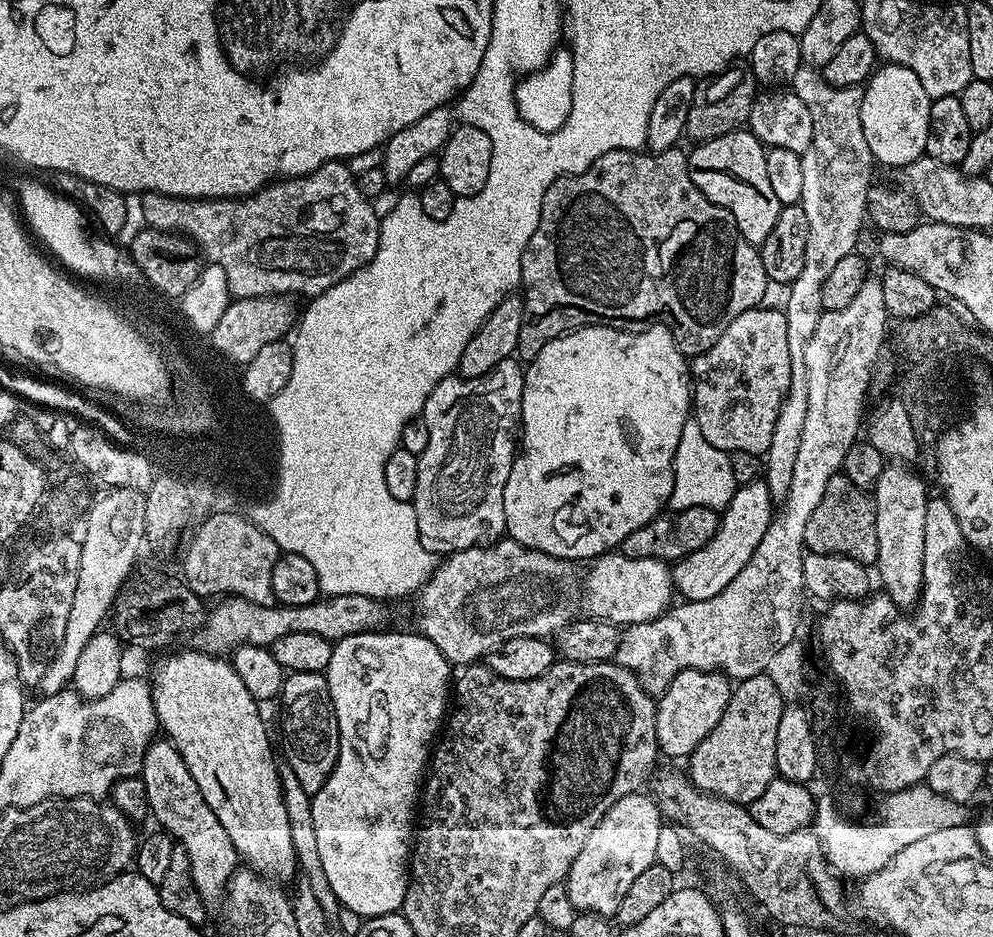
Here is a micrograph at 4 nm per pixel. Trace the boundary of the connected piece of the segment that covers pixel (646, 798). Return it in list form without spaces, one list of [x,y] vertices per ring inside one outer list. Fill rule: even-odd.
[[[643,791],[626,794],[626,798],[618,798],[614,806],[594,826],[590,838],[586,838],[586,846],[582,846],[582,854],[574,858],[574,866],[570,866],[566,877],[566,887],[570,894],[570,902],[574,902],[577,913],[596,912],[600,916],[615,917],[618,906],[622,906],[622,898],[626,898],[626,890],[634,883],[634,878],[646,870],[646,866],[656,863],[655,848],[658,846],[658,830],[662,823],[660,808],[651,795]]]

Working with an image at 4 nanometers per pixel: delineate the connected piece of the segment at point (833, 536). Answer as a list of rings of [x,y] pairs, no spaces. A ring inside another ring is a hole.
[[[843,474],[830,478],[826,486],[826,494],[822,494],[822,502],[818,502],[818,510],[814,510],[814,514],[810,514],[810,522],[806,522],[804,546],[809,552],[842,554],[854,558],[854,562],[859,564],[875,565],[878,558],[878,530],[876,529],[876,505],[873,497],[865,489],[854,486],[854,482],[850,482],[850,478],[846,478]]]

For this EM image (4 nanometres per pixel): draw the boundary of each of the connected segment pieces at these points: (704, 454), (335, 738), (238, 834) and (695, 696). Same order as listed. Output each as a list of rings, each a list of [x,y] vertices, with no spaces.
[[[690,418],[686,426],[682,426],[682,438],[678,438],[674,466],[674,490],[672,491],[671,507],[677,512],[690,506],[702,506],[723,510],[727,508],[730,498],[738,487],[734,478],[734,470],[730,466],[729,453],[718,450],[718,446],[710,446],[706,442],[702,430],[698,430],[698,422]]]
[[[294,672],[285,679],[284,698],[284,756],[286,767],[294,770],[302,790],[315,794],[326,786],[326,778],[338,762],[340,731],[334,706],[330,702],[328,677],[323,672]]]
[[[187,650],[177,656],[168,656],[150,676],[152,701],[156,707],[156,718],[163,735],[182,754],[186,770],[198,782],[206,806],[214,810],[218,822],[222,822],[230,842],[234,842],[237,857],[259,876],[273,882],[285,882],[297,875],[294,838],[290,838],[290,818],[286,818],[286,806],[280,793],[280,771],[278,763],[272,757],[272,740],[268,737],[268,728],[264,725],[261,705],[246,690],[227,659],[212,656],[209,652]]]
[[[682,670],[670,682],[666,691],[659,693],[656,700],[656,744],[661,753],[668,756],[687,758],[692,751],[718,726],[718,718],[726,711],[732,697],[733,681],[723,672],[707,672],[706,670]]]

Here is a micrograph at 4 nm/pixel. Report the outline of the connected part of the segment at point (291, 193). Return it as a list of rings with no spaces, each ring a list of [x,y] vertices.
[[[331,160],[309,176],[280,178],[250,196],[235,200],[188,200],[184,196],[145,192],[140,196],[142,218],[149,228],[187,236],[198,246],[207,263],[222,266],[222,270],[226,270],[226,282],[237,300],[288,296],[292,292],[311,298],[321,296],[330,286],[364,268],[378,250],[381,217],[378,212],[376,216],[376,204],[358,190],[356,178],[347,163]]]

